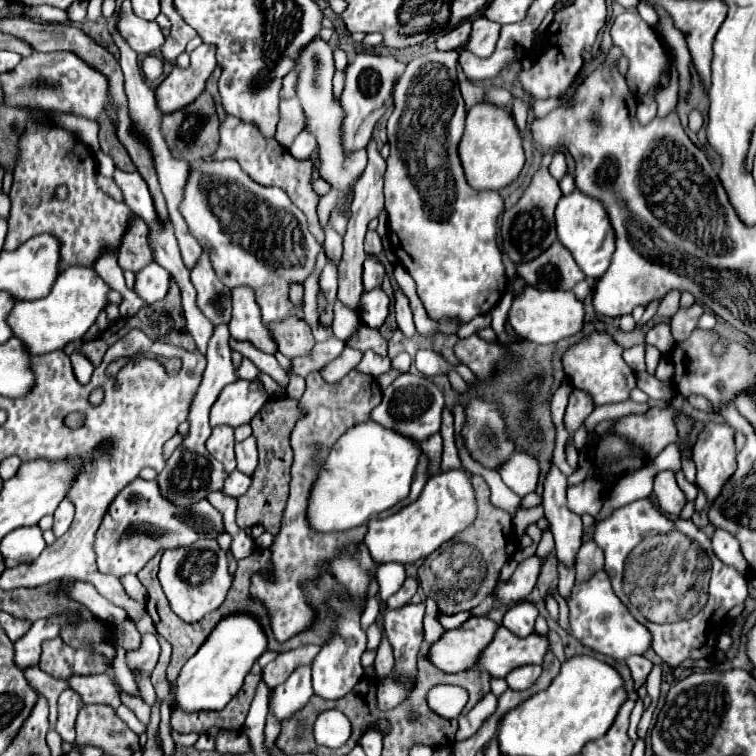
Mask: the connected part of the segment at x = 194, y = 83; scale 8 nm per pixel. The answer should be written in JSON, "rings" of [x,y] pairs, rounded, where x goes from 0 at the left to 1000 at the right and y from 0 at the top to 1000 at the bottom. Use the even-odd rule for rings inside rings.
{"rings":[[[266,58],[263,63],[258,63],[253,69],[253,87],[229,87],[224,101],[205,116],[208,143],[216,151],[224,151],[253,138],[271,119],[271,108],[284,87],[287,82],[282,61]]]}

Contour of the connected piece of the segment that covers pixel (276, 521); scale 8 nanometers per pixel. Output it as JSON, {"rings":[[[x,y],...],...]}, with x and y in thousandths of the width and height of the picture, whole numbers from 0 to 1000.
{"rings":[[[377,524],[377,526],[358,526],[356,532],[351,532],[351,537],[332,556],[335,577],[337,577],[340,593],[343,593],[343,616],[337,619],[337,624],[332,630],[335,638],[332,638],[329,648],[324,651],[324,656],[319,656],[313,661],[316,664],[313,693],[321,701],[335,696],[333,712],[337,696],[348,696],[348,704],[345,704],[348,706],[351,701],[366,701],[366,696],[372,693],[372,677],[377,675],[380,656],[382,656],[382,635],[385,635],[382,622],[388,614],[388,595],[382,590],[382,574],[385,574],[390,558],[398,553],[398,548],[401,545],[396,540],[396,529]]]}

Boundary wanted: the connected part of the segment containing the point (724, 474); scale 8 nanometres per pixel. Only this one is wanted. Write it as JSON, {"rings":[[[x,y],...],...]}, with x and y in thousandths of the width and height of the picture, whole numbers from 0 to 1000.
{"rings":[[[938,558],[927,579],[917,590],[917,611],[922,616],[919,643],[933,651],[935,664],[943,667],[956,648],[956,640],[975,622],[975,595],[970,585],[972,569],[962,561]]]}

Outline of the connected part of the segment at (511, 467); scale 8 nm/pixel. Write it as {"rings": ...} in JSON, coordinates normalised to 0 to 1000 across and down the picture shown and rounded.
{"rings":[[[679,601],[673,611],[668,611],[660,622],[665,638],[687,656],[697,656],[708,651],[713,635],[713,611],[702,601]]]}

